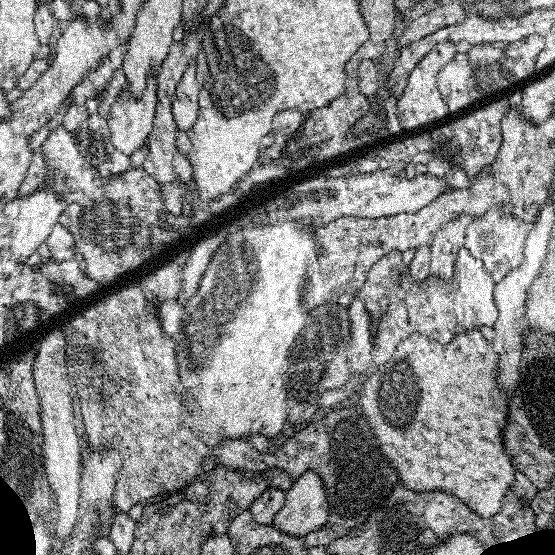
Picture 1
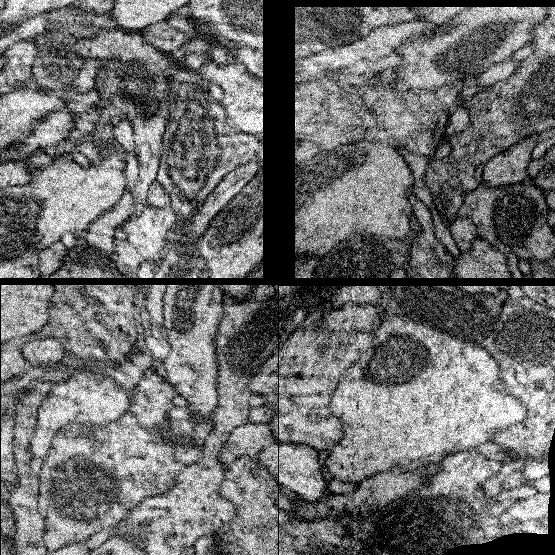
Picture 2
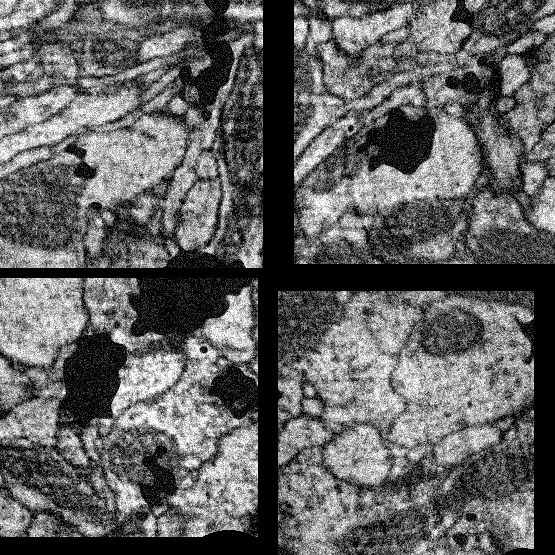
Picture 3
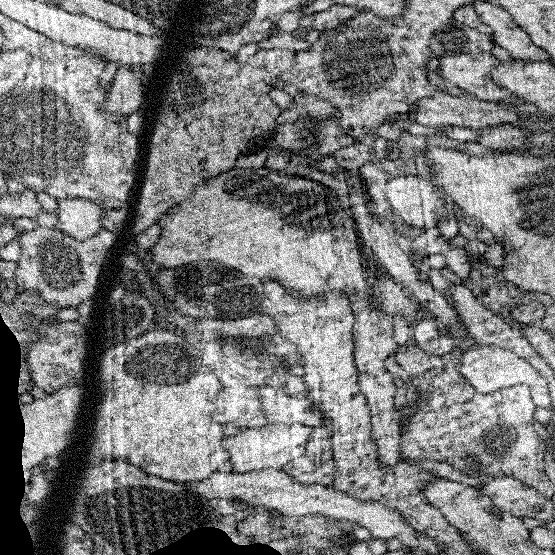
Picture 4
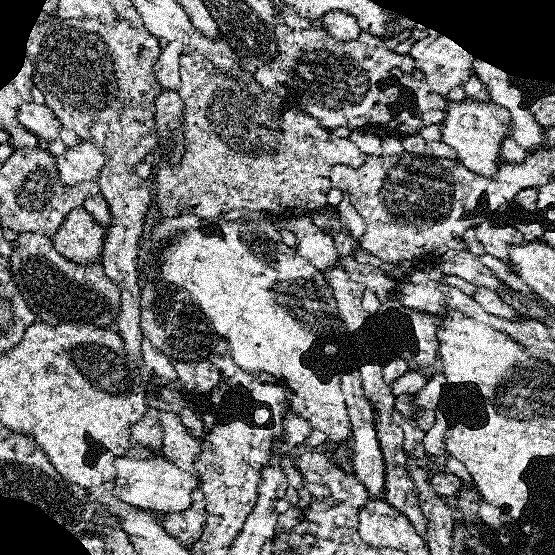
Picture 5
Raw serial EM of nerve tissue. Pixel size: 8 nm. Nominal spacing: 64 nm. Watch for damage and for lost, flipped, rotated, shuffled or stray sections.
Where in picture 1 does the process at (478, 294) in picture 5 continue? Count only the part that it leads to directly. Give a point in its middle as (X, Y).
(184, 111)

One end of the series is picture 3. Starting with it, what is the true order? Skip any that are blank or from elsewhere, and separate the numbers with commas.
3, 2, 1, 4, 5

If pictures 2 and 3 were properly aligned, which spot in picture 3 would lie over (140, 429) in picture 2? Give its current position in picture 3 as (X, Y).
(188, 396)

